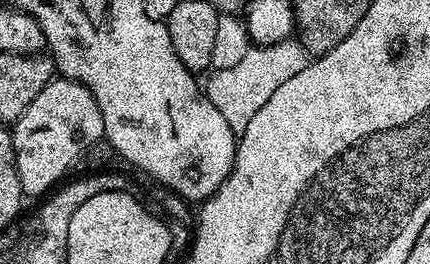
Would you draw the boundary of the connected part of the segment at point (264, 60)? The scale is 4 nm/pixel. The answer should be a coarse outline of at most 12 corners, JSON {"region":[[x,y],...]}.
{"region":[[295,37],[252,45],[205,83],[238,137],[308,62]]}

